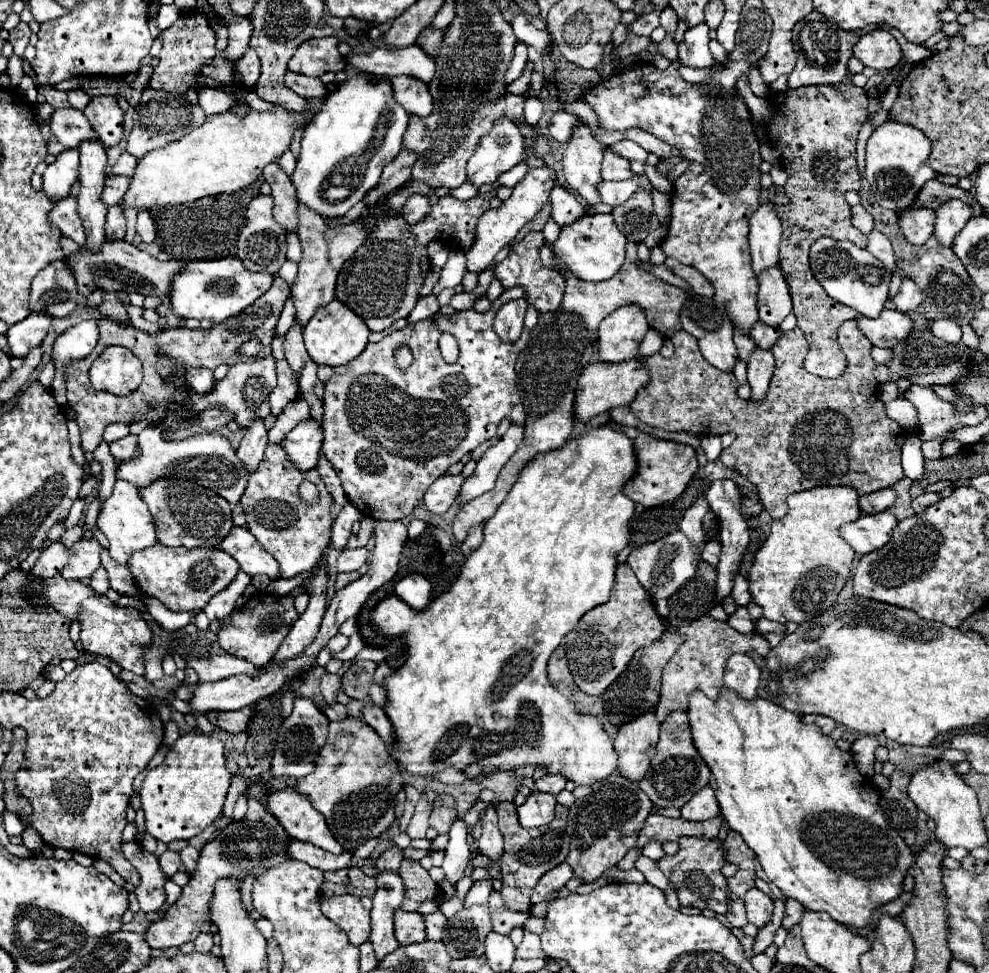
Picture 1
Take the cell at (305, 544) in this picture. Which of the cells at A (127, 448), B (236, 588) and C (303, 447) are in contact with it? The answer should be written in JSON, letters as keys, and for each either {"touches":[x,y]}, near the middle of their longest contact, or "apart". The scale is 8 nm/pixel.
{"A":"apart","B":"apart","C":{"touches":[293,462]}}

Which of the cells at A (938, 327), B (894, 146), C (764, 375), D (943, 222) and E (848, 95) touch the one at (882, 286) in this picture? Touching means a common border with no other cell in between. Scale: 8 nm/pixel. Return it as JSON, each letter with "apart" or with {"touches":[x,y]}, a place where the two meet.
{"A":"apart","B":"apart","C":"apart","D":"apart","E":{"touches":[819,282]}}

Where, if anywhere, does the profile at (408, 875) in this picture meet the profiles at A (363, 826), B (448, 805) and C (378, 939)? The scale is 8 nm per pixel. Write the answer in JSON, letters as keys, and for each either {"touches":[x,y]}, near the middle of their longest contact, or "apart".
{"A":"apart","B":"apart","C":{"touches":[403,888]}}

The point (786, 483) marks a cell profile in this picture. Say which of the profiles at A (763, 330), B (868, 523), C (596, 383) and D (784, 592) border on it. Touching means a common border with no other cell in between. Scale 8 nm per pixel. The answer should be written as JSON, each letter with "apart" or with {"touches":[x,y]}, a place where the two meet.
{"A":{"touches":[776,341]},"B":"apart","C":{"touches":[645,384]},"D":{"touches":[813,488]}}

